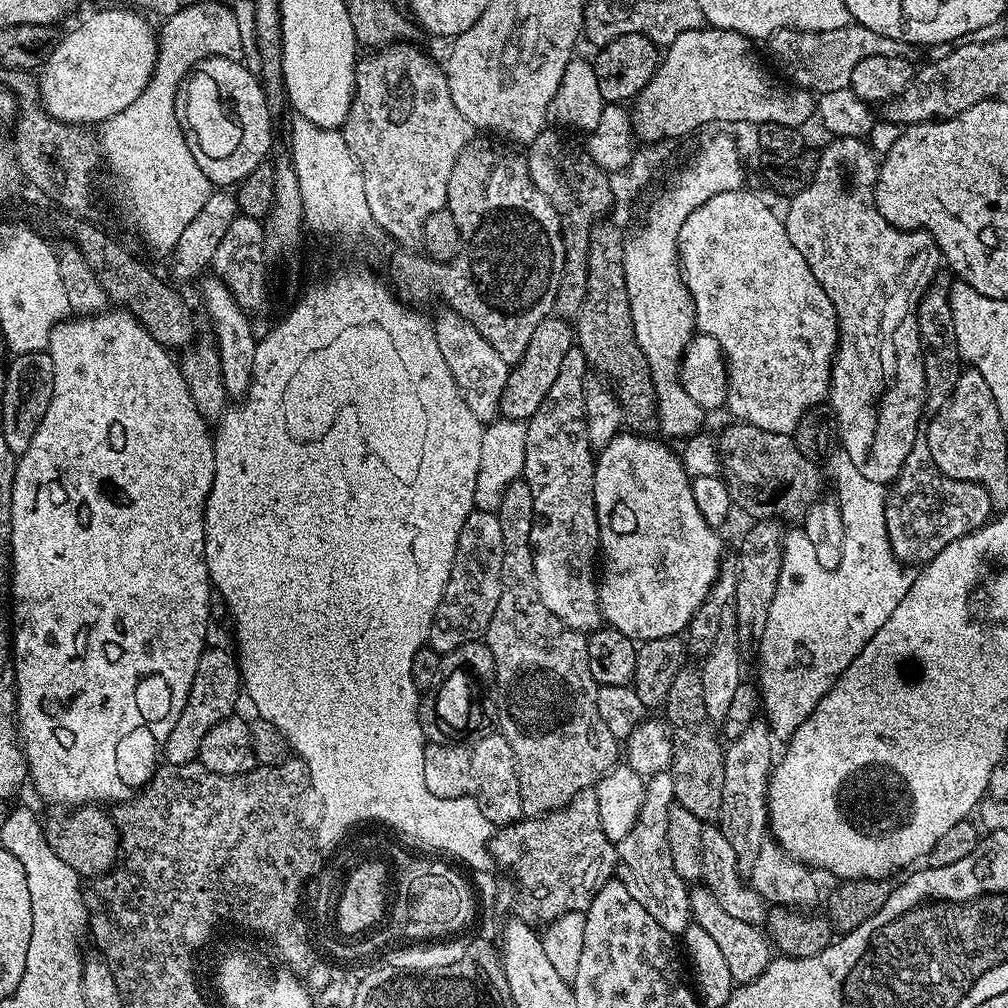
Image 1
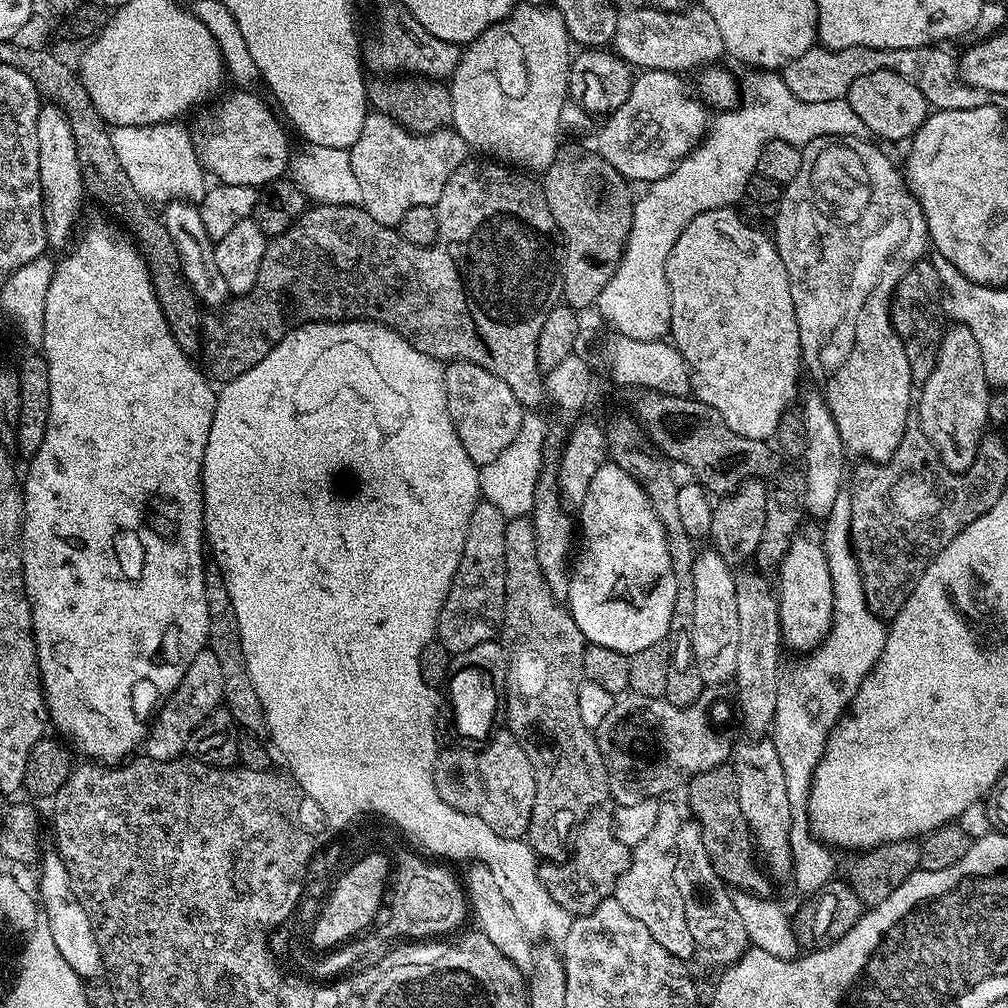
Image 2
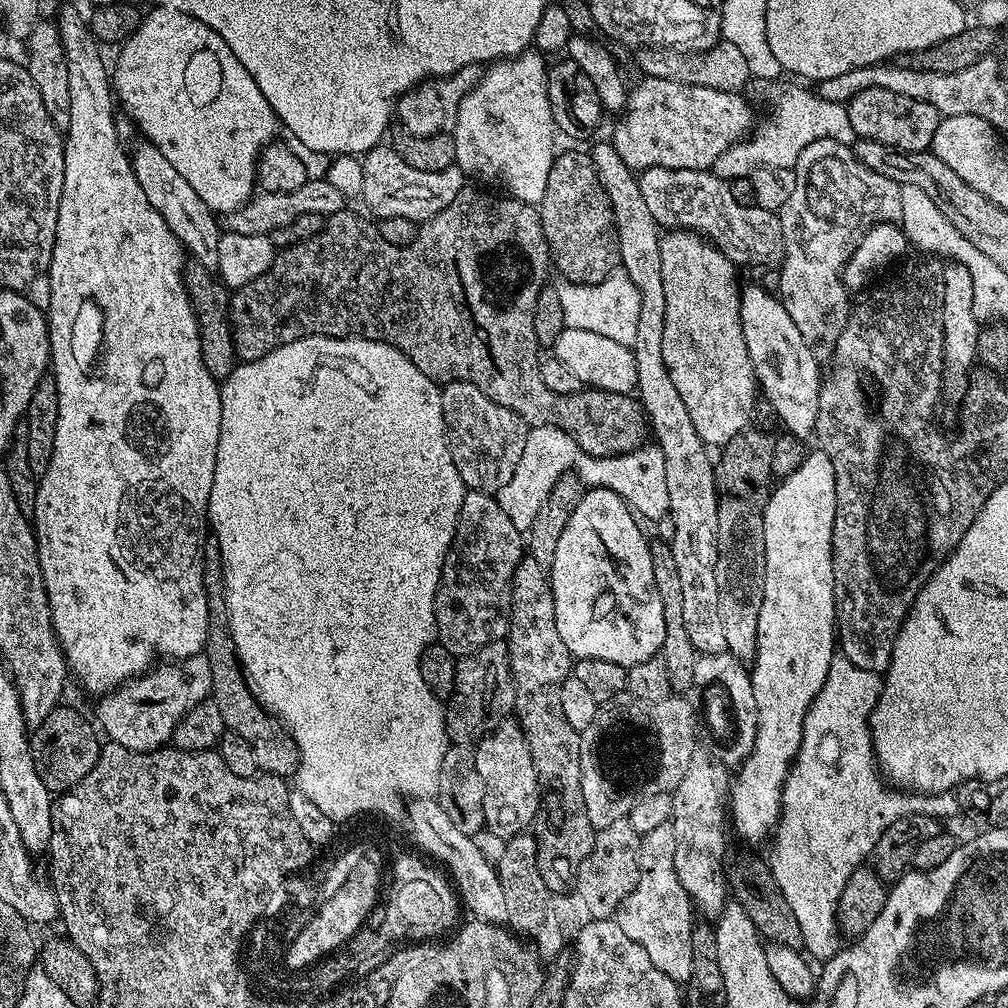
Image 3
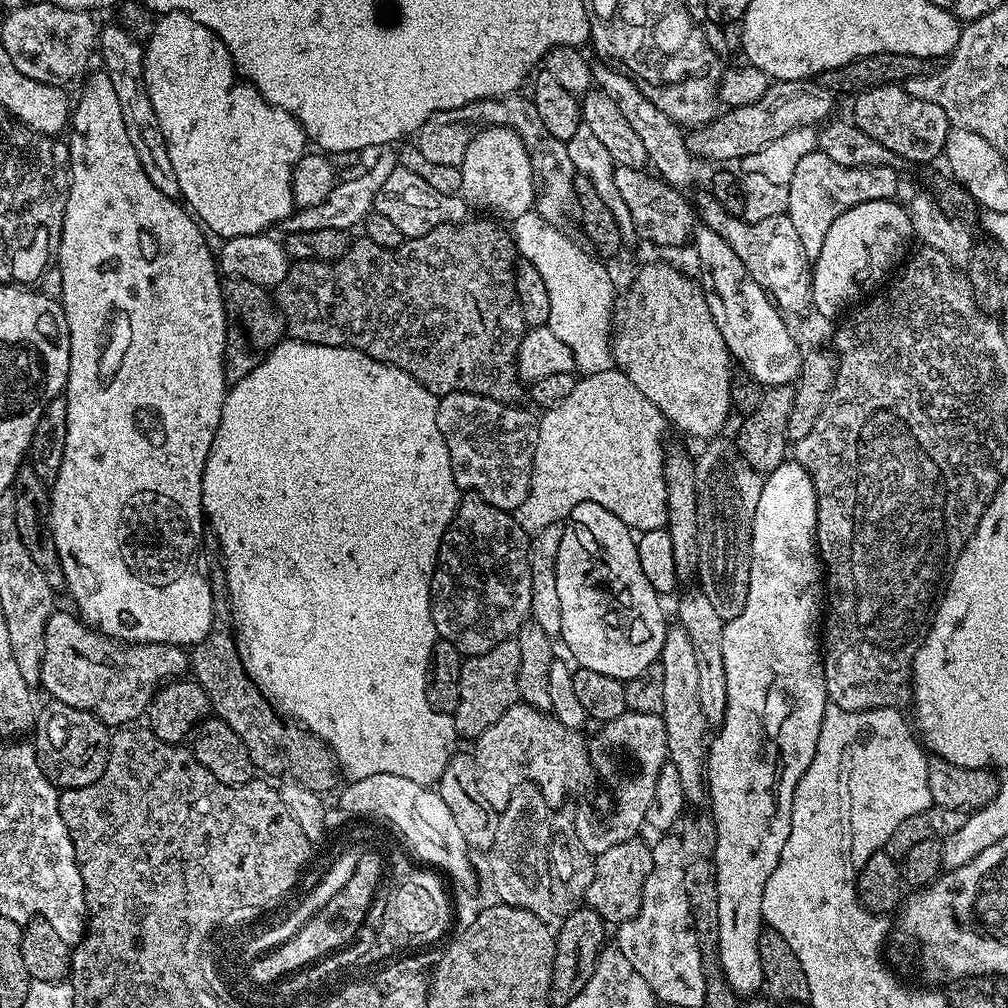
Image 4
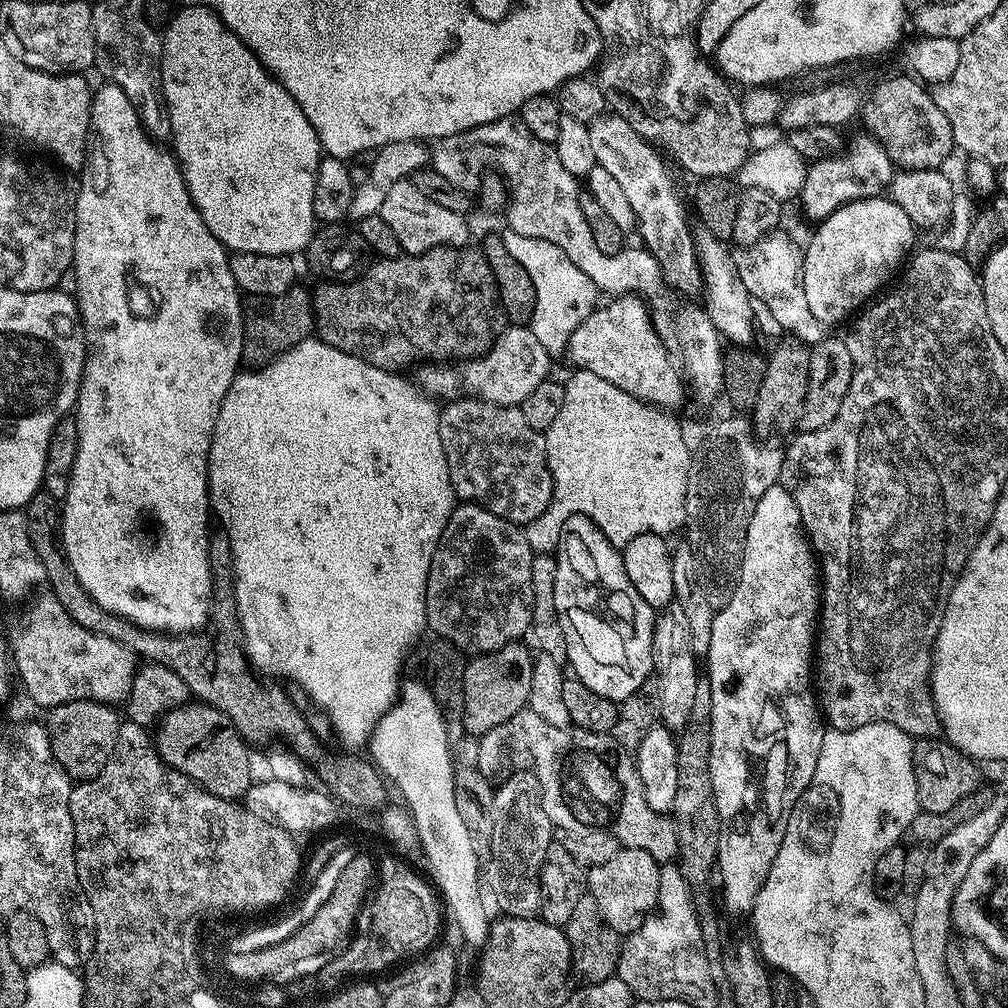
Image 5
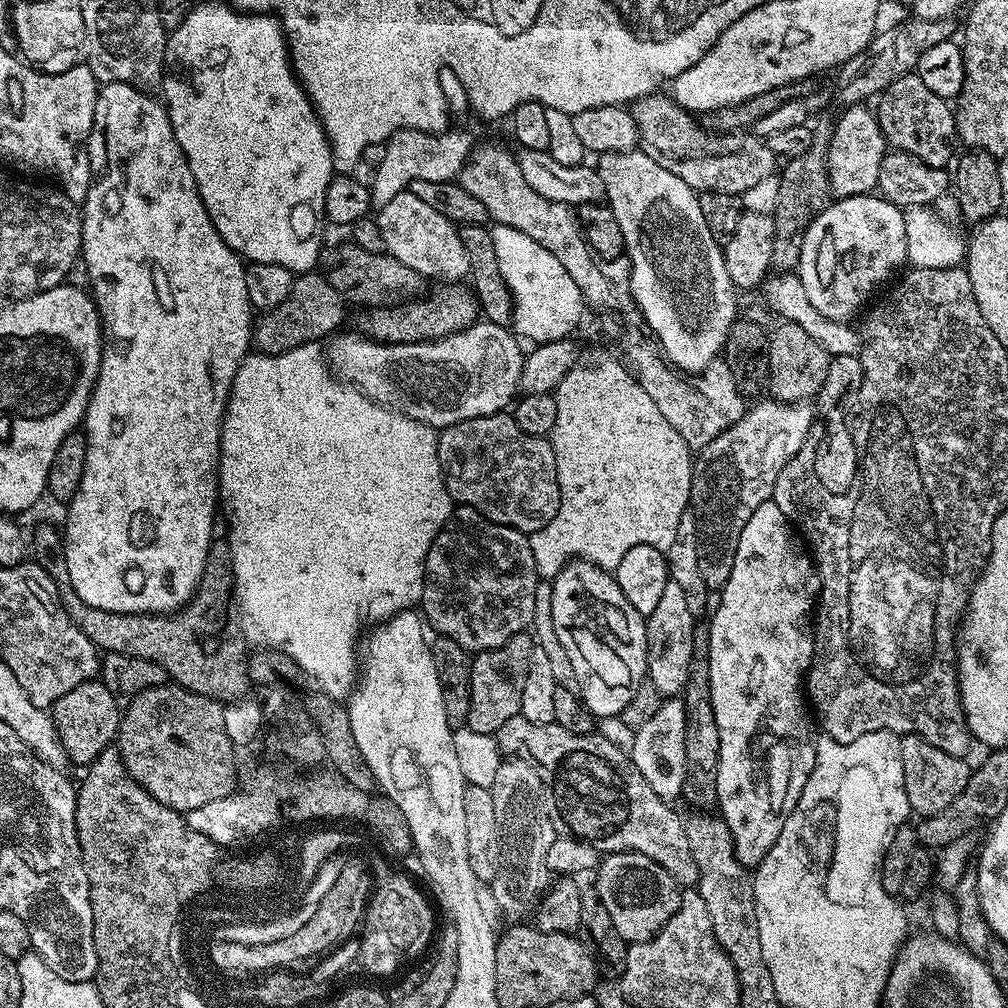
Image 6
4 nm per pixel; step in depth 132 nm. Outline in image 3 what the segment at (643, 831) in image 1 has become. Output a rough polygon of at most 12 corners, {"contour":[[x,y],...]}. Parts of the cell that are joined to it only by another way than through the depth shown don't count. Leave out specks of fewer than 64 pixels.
{"contour":[[671,820],[641,835],[638,886],[618,923],[687,982],[694,909]]}

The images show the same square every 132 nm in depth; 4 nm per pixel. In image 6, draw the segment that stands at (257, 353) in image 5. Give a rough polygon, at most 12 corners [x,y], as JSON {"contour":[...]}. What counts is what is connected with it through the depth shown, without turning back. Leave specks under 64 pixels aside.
{"contour":[[319,271],[252,329],[255,351],[282,356],[341,327],[344,297]]}

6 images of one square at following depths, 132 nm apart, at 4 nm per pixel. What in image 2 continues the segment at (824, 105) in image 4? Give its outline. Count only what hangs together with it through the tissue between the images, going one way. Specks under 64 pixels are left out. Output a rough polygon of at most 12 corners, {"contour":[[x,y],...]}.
{"contour":[[648,70],[603,121],[600,157],[625,180],[666,178],[709,109]]}

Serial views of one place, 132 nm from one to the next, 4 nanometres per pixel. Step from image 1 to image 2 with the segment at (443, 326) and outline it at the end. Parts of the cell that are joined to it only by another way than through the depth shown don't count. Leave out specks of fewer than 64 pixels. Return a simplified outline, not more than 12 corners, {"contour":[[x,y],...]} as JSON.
{"contour":[[474,362],[444,368],[450,418],[477,466],[518,438],[526,411]]}

